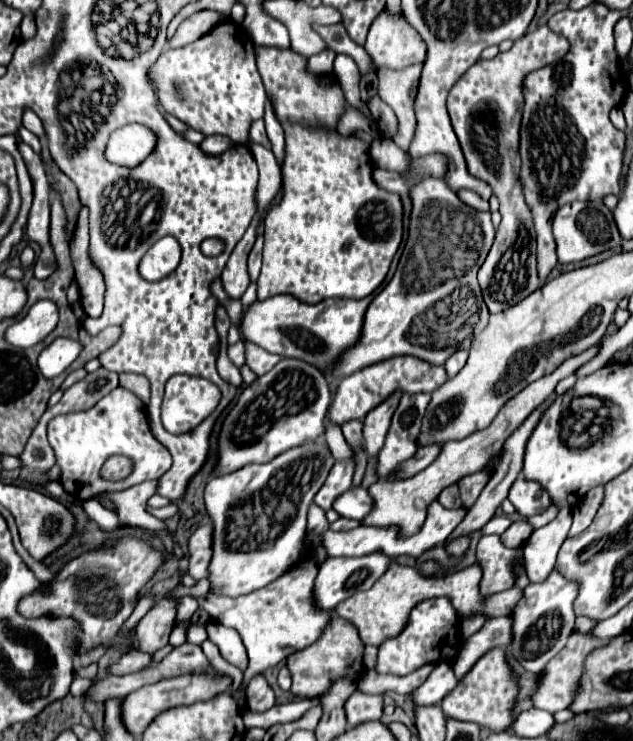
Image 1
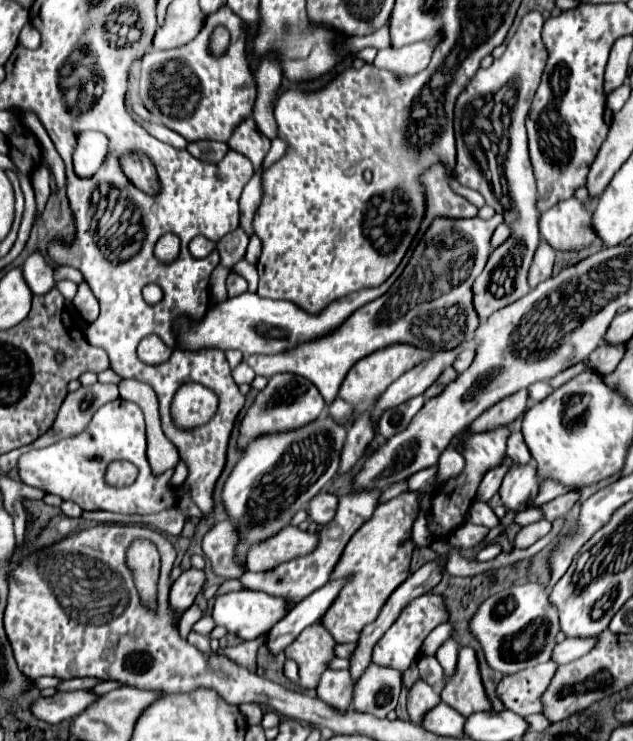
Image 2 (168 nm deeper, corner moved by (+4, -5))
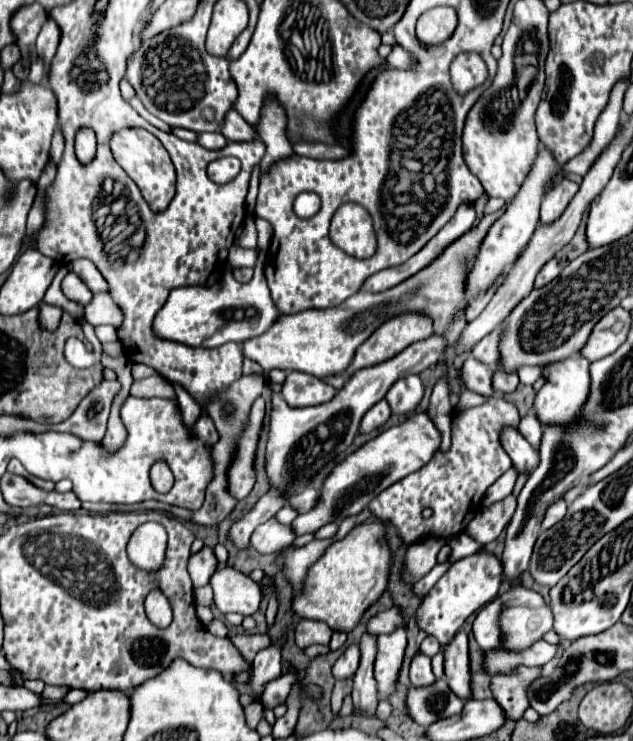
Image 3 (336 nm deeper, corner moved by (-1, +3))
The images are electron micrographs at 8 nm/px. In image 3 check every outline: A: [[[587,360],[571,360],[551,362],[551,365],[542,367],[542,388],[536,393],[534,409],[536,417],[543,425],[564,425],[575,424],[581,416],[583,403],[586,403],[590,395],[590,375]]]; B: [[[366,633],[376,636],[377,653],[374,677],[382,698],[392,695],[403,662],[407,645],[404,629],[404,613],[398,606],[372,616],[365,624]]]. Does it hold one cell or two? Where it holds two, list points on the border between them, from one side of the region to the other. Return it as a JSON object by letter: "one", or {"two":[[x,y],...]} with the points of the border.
{"A":"one","B":{"two":[[403,627],[398,625],[390,632],[381,633],[376,636]]}}

